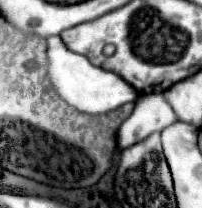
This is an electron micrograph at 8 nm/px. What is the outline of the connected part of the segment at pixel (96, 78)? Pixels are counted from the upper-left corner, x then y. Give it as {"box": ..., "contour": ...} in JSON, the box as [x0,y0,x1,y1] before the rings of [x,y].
{"box":[47,37,137,115],"contour":[[[49,37],[47,43],[49,43],[47,73],[49,73],[51,85],[57,91],[57,95],[73,109],[87,115],[103,115],[137,99],[137,91],[129,83],[125,83],[117,73],[99,69],[91,65],[89,59],[85,59],[83,55],[69,51],[61,41],[61,37]]]}

